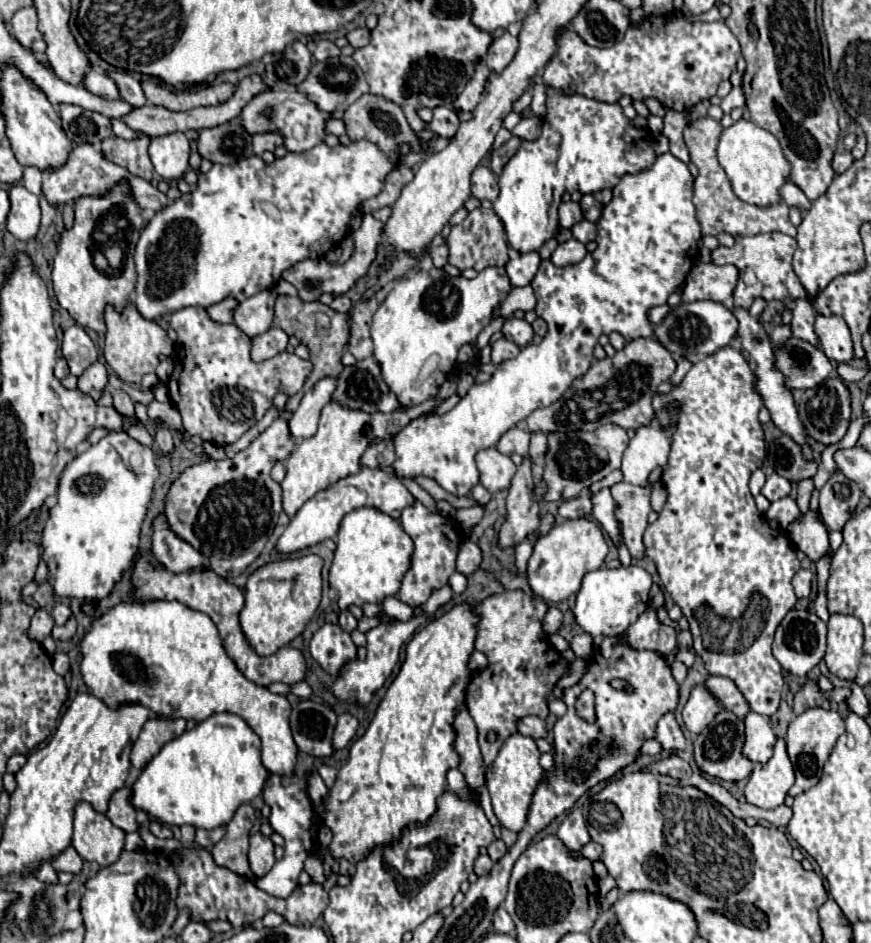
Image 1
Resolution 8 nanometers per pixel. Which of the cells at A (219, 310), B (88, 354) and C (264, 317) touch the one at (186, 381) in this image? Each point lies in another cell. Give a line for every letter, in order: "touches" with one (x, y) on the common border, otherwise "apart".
A: touches (216, 321)
B: apart
C: touches (241, 330)

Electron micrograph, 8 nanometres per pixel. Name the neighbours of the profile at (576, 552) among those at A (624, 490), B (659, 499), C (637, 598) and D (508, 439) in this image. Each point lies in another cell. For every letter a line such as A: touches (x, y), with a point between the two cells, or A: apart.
A: apart
B: apart
C: touches (583, 576)
D: apart

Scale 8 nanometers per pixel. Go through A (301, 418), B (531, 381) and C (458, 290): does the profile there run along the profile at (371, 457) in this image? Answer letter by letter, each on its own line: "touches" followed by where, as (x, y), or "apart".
A: apart
B: touches (394, 452)
C: apart

